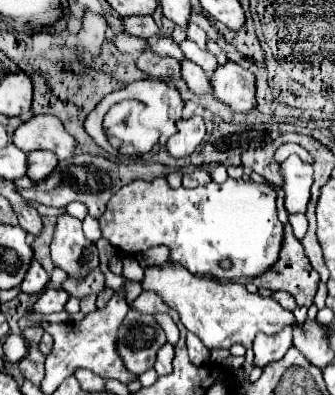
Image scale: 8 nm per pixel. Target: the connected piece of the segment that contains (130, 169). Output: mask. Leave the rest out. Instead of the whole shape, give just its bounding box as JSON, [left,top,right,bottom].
[16,155,168,219]

